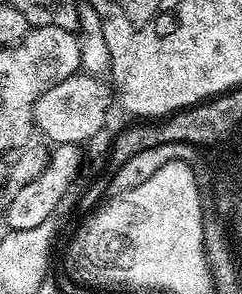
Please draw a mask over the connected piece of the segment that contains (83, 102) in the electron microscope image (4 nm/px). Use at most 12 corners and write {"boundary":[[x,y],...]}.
{"boundary":[[78,74],[35,102],[54,145],[84,145],[115,100],[100,75]]}

